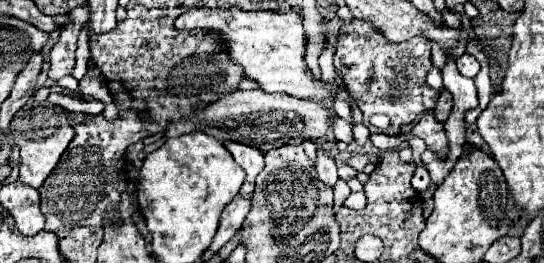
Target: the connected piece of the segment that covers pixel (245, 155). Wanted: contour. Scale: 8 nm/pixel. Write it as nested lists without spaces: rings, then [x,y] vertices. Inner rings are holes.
[[[225,142],[225,148],[231,152],[231,156],[235,158],[235,162],[247,172],[245,184],[239,190],[239,196],[253,196],[253,188],[255,188],[255,176],[263,170],[263,154],[253,148],[253,146],[245,146],[239,142]]]

